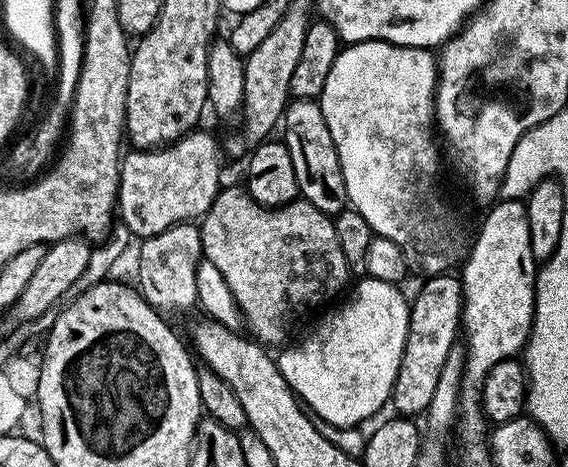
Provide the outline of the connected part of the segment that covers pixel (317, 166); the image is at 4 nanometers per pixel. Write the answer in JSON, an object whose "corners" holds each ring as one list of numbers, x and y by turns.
{"corners":[[292,99,283,112,281,139,287,145,289,158,293,158,293,174,297,178,299,196,317,210,334,217,349,206,345,190,345,174,341,174,341,158,337,158,337,146,333,146,333,134,325,122,325,114,318,100]]}

